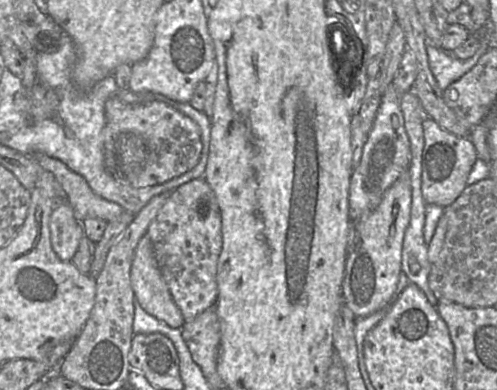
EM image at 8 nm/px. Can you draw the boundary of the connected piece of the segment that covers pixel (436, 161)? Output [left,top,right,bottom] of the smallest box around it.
[421,116,477,208]

